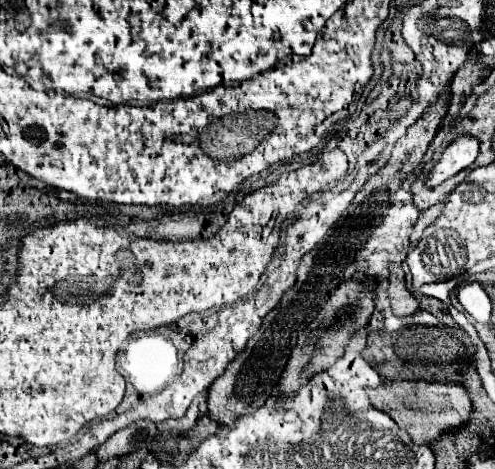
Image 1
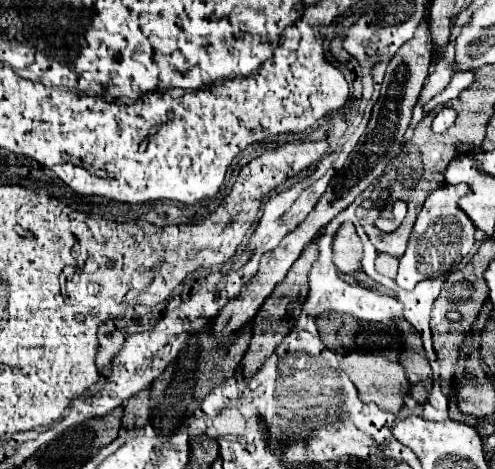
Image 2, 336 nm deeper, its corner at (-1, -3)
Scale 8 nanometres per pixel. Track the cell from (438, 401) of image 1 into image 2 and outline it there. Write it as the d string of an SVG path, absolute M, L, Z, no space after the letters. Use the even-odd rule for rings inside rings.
M352 352L340 358L340 368L354 382L362 402L376 402L382 410L390 410L390 412L398 412L400 406L404 404L404 394L410 390L410 384L404 374L404 368L398 362L390 362L378 354Z

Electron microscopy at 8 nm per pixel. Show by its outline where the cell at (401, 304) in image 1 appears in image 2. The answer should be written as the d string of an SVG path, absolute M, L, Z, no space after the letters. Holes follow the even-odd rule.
M344 222L334 240L332 240L332 258L340 272L354 274L360 270L360 256L362 256L362 242L354 230L352 222Z

